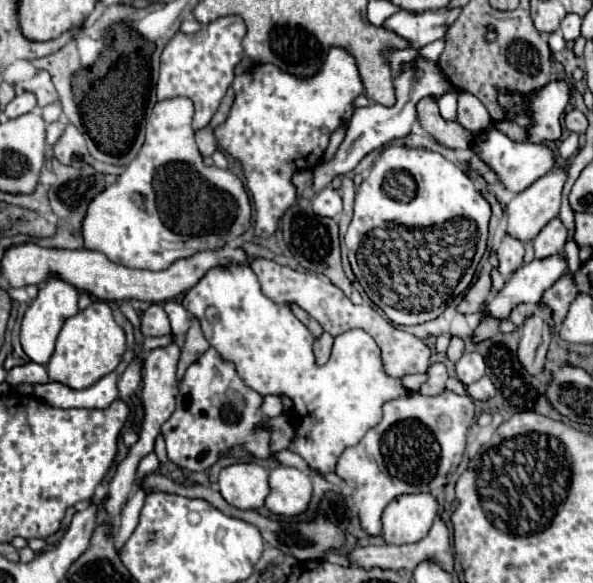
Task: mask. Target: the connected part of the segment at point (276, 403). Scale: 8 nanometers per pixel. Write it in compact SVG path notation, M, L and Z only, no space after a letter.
M266 395L264 397L264 405L262 405L262 413L268 417L276 417L282 415L282 401L278 395Z

